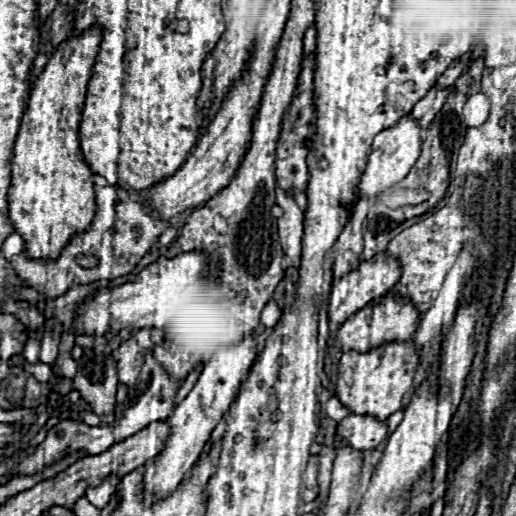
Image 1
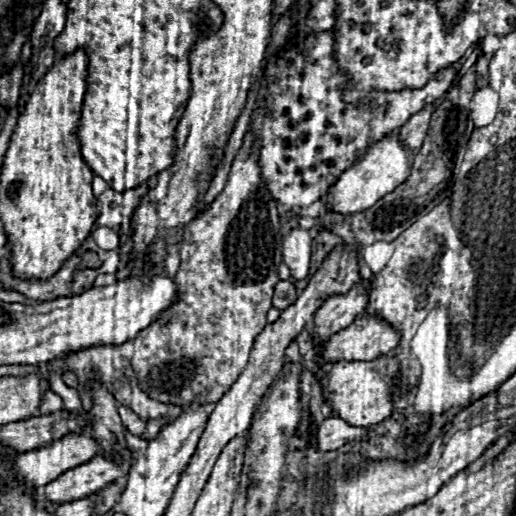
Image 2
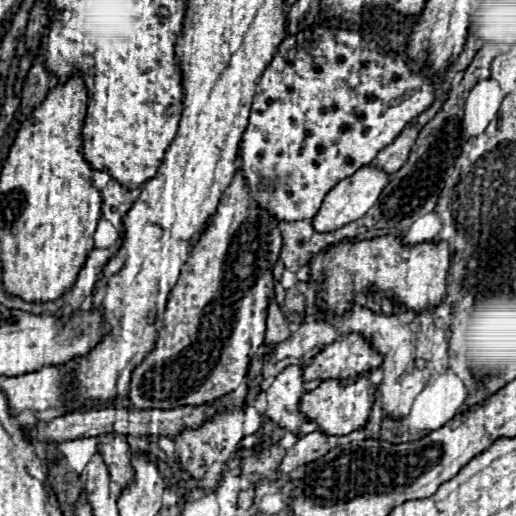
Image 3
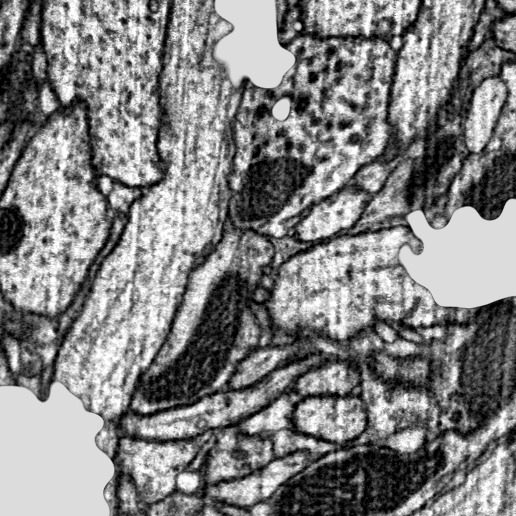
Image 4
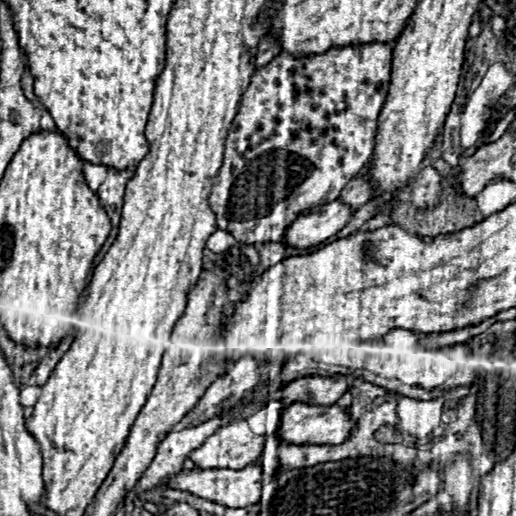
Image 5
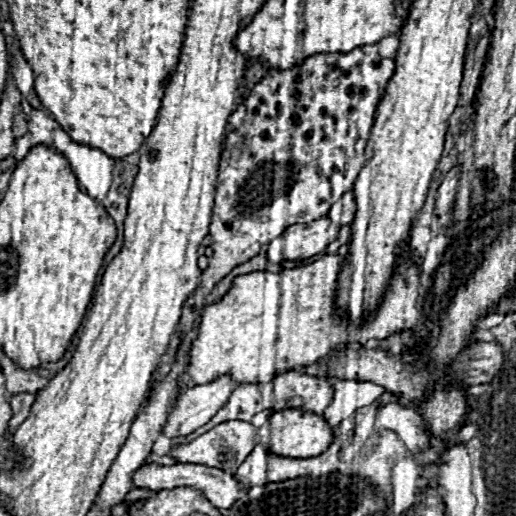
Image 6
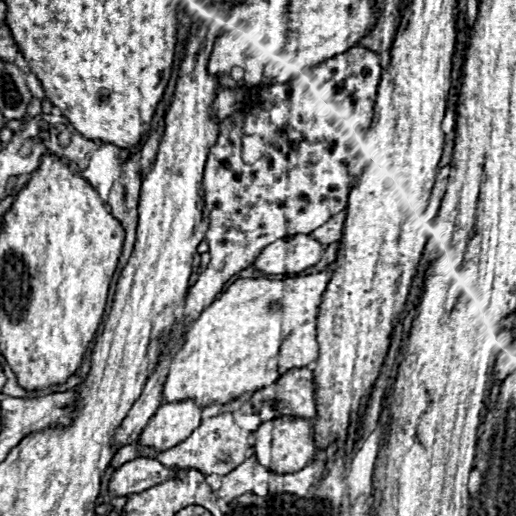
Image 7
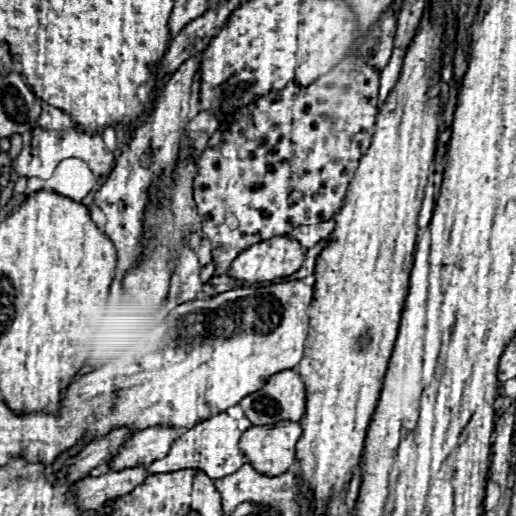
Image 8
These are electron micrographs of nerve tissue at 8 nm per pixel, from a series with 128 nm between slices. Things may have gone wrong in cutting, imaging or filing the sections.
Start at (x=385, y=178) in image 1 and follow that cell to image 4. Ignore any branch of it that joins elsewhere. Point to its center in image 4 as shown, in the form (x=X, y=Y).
(x=333, y=215)

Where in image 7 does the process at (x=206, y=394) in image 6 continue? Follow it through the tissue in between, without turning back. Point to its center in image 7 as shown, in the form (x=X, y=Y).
(x=170, y=425)

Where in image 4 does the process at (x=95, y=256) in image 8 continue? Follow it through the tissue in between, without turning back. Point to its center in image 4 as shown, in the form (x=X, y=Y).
(x=50, y=223)

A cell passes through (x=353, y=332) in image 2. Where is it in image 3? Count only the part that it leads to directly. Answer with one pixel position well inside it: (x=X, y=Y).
(x=352, y=357)

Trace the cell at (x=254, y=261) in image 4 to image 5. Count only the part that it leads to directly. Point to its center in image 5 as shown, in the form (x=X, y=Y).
(x=198, y=356)

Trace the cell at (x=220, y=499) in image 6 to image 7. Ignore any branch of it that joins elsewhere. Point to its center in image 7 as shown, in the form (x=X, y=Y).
(x=132, y=477)

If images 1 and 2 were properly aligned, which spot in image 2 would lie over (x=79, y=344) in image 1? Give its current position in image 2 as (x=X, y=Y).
(x=76, y=341)

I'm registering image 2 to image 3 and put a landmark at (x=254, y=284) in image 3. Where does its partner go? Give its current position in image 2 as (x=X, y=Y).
(x=253, y=282)

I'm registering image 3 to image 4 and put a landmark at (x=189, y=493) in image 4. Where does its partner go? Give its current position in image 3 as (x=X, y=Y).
(x=193, y=489)

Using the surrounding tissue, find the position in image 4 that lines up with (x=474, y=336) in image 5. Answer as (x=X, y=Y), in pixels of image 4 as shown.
(x=471, y=341)

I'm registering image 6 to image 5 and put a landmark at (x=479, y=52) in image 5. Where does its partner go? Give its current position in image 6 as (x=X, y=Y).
(x=482, y=52)

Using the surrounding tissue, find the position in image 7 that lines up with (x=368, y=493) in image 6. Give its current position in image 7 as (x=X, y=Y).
(x=367, y=498)

